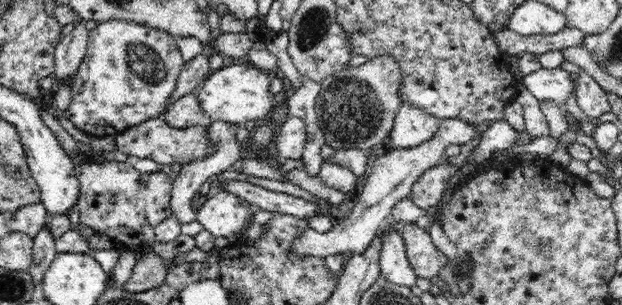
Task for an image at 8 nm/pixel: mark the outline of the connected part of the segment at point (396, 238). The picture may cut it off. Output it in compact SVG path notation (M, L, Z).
M391 229L386 237L382 238L382 247L380 252L380 269L382 275L389 282L396 285L406 286L408 289L413 288L416 282L415 271L411 268L410 262L406 255L406 246L401 233Z

